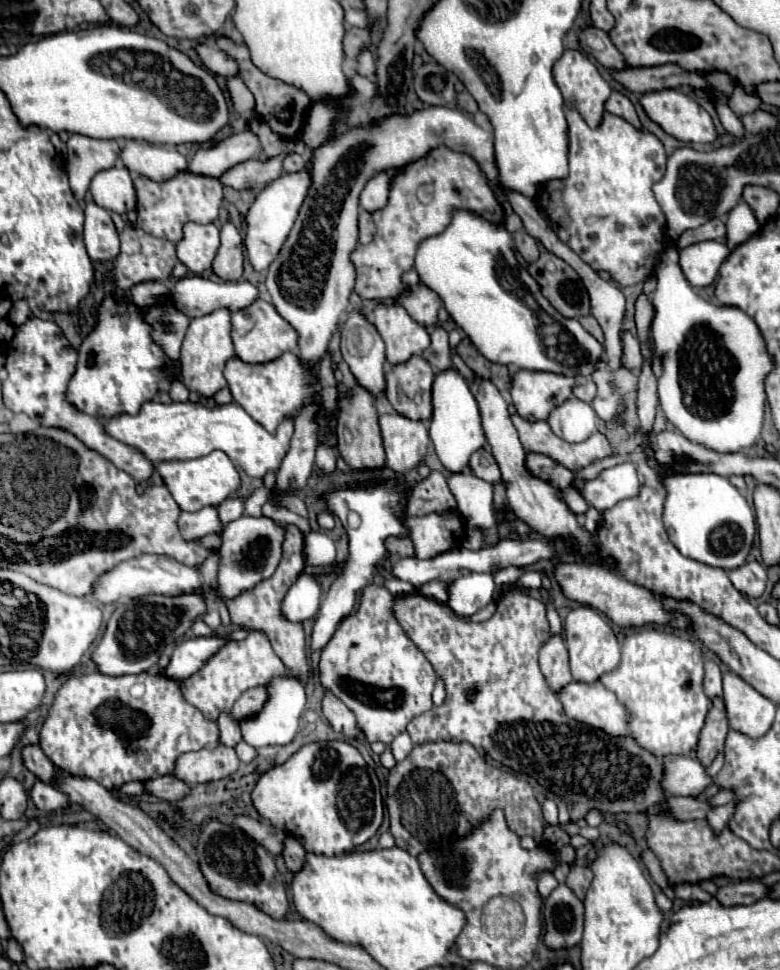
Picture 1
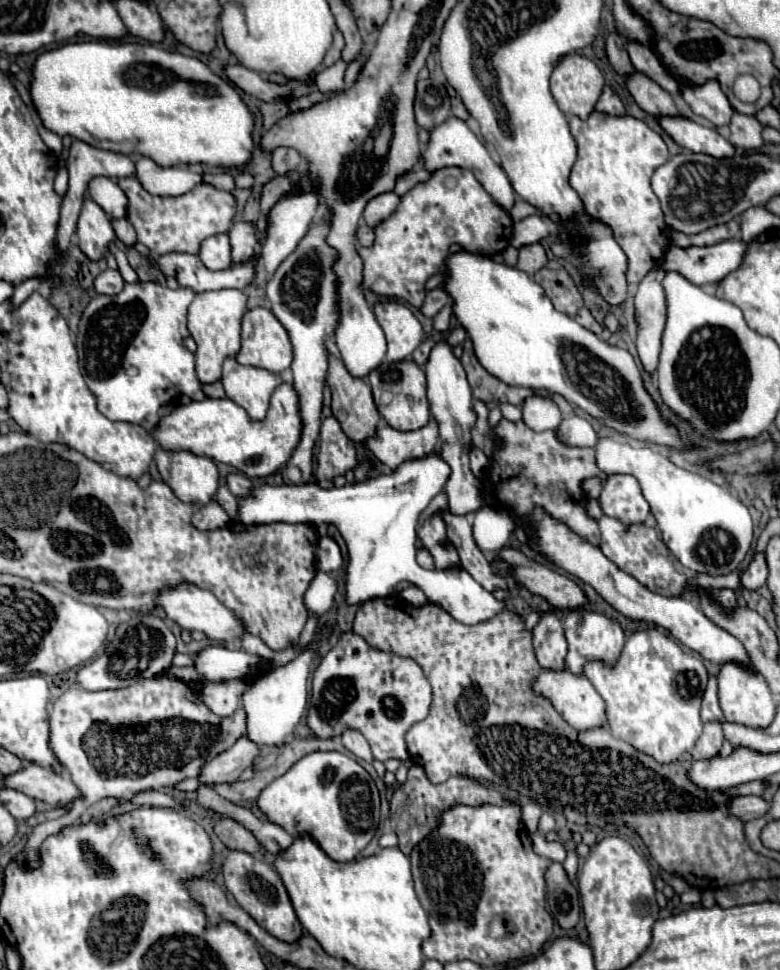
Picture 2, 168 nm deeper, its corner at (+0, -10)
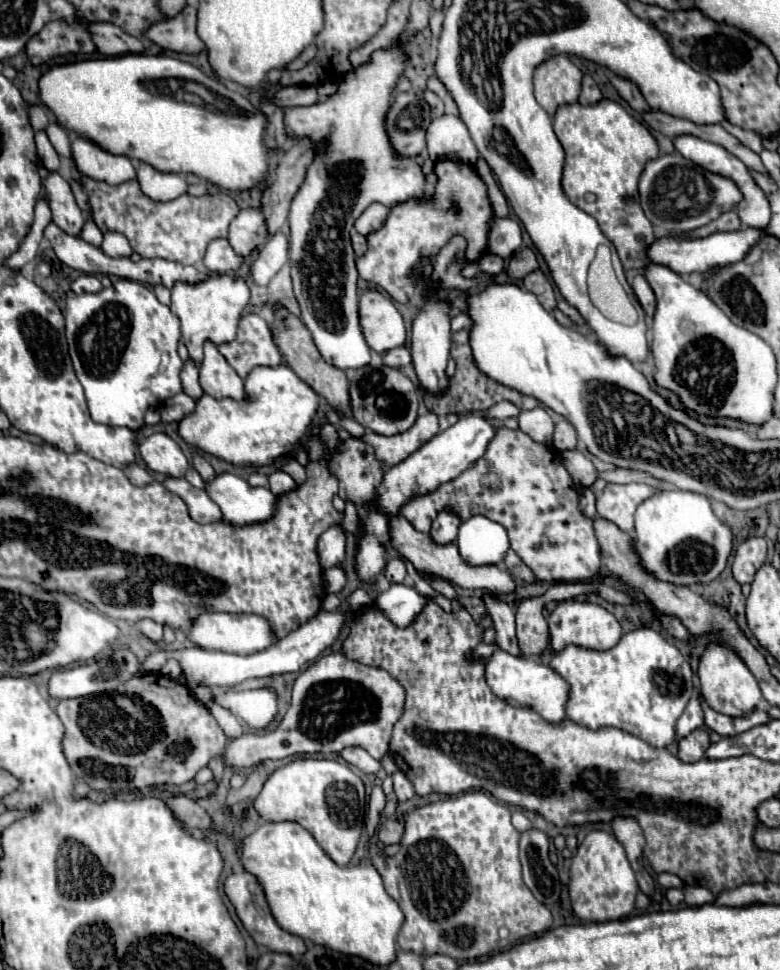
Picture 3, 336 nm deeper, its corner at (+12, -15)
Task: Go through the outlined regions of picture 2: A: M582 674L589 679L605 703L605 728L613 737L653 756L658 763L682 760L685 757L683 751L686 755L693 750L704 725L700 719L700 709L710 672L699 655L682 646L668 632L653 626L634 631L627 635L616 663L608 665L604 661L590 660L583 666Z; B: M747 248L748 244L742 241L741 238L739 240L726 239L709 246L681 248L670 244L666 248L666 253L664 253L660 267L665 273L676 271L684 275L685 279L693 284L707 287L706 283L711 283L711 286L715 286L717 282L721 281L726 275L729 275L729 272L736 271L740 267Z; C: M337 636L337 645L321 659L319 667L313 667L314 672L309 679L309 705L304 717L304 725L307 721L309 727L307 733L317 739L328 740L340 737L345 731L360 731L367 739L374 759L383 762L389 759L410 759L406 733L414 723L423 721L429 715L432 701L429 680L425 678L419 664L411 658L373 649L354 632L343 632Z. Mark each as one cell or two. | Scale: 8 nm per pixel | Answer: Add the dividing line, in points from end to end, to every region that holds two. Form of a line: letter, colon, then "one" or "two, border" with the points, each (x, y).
A: one
B: one
C: one

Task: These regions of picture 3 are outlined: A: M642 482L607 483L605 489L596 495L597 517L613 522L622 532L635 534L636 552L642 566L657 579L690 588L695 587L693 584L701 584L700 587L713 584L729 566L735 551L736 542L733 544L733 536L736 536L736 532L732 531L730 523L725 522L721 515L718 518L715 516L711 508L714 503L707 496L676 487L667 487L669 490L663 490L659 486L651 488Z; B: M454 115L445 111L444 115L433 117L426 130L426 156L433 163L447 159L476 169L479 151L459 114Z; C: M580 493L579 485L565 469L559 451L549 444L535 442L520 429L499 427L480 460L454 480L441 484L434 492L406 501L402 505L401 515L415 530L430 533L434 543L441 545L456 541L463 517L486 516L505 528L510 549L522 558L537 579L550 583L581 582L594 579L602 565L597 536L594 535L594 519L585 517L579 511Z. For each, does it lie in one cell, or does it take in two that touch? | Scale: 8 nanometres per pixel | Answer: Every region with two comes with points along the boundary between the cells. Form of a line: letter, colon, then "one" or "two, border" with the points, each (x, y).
A: two, border (659, 489), (635, 509), (633, 532)
B: one
C: two, border (463, 516), (449, 506), (446, 506), (432, 520), (430, 532)

